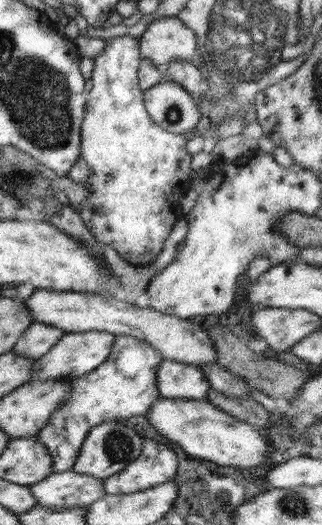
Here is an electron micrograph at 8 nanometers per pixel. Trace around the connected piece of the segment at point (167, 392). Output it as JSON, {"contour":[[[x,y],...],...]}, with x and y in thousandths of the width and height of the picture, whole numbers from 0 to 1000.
{"contour":[[[506,682],[488,709],[488,741],[503,758],[640,762],[658,739],[615,697]]]}

